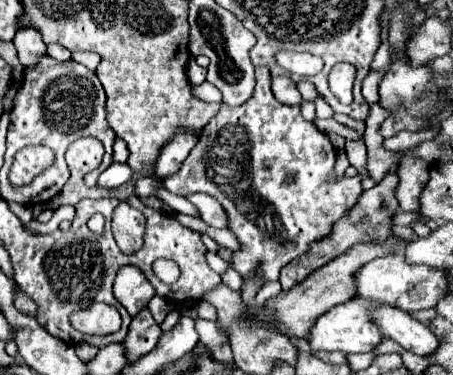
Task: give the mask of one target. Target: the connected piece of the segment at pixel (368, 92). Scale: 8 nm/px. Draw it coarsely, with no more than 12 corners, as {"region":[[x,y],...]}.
{"region":[[369,72],[363,82],[367,104],[379,102],[379,82],[383,72]]}

